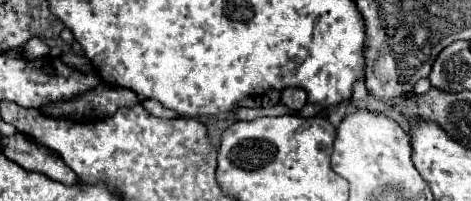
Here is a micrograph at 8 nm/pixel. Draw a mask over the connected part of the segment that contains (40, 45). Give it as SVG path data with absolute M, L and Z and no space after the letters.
M32 37L32 39L24 45L24 57L26 57L26 59L44 57L44 55L48 55L48 51L50 51L50 47L48 47L42 39L38 39L38 37Z

